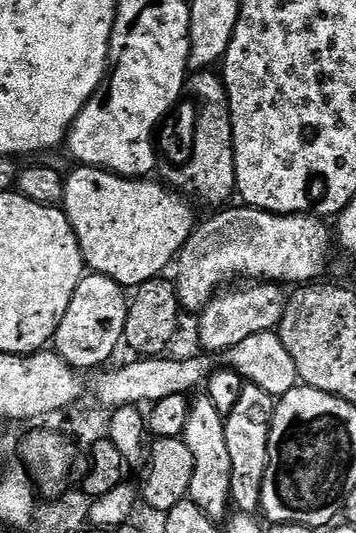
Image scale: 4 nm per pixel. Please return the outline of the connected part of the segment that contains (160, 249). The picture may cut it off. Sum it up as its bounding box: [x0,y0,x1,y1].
[61,165,196,288]

